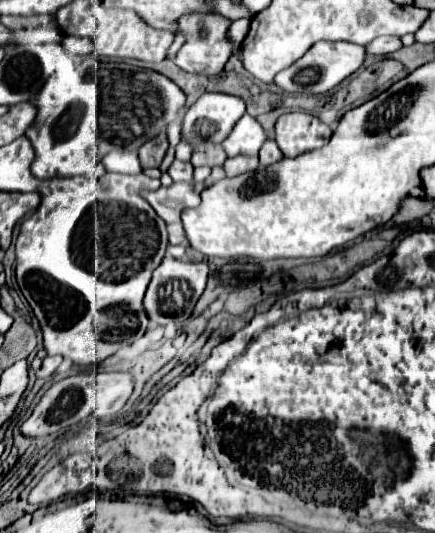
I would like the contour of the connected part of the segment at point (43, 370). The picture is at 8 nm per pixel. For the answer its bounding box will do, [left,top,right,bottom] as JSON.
[36,355,62,379]

